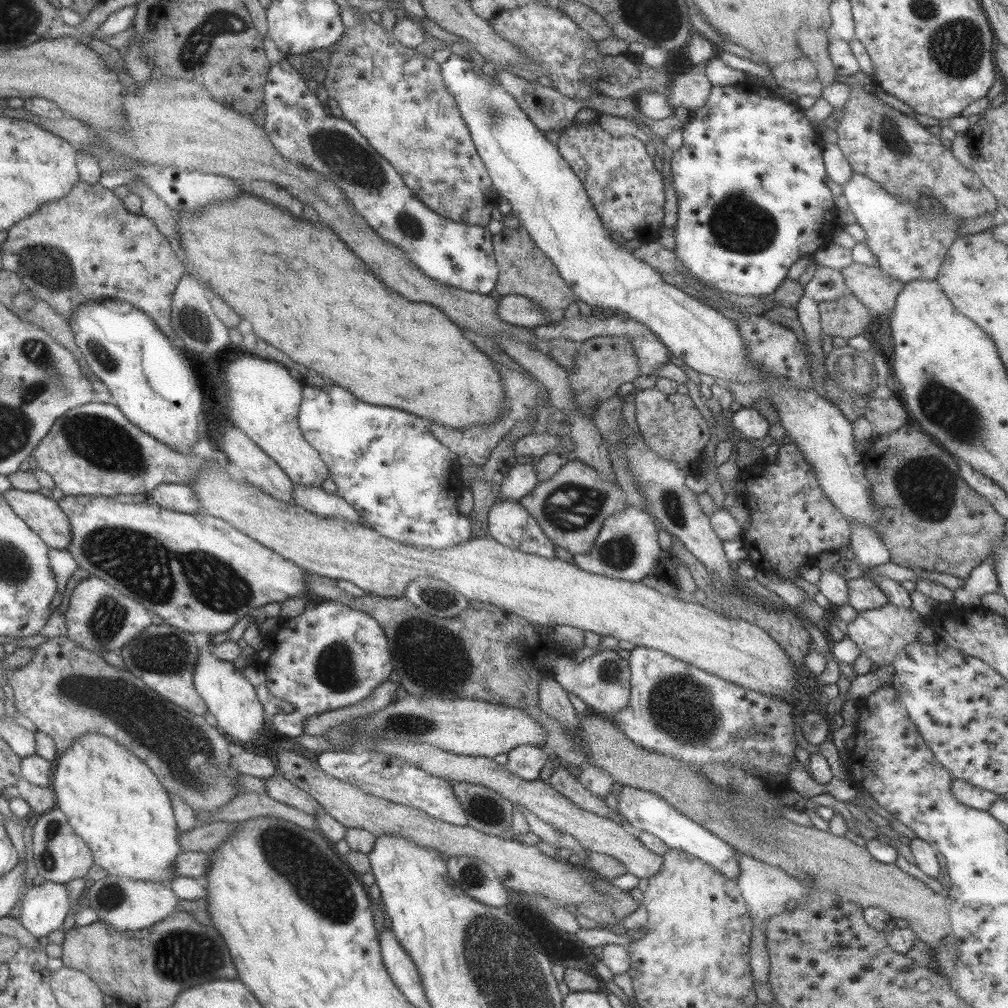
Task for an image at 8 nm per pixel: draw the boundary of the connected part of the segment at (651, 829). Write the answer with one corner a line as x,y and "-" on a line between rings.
621,785
617,795
617,803
618,812
621,812
620,814
625,817
625,820
636,833
647,832
662,840
668,849
681,850
685,854
691,854
691,856
703,860
705,864
709,864
717,872
721,872
725,878
735,881
735,878
739,876
739,861
737,861
735,849
708,832
703,826
677,812
663,798
659,798
659,795
629,785

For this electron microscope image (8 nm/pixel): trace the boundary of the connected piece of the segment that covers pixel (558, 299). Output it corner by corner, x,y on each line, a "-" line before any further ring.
521,226
514,230
503,227
498,238
494,238
492,250
498,267
495,292
499,296
525,296
545,311
547,325
559,323
563,319
567,306
574,303
573,293
567,283
560,278
551,260
535,247
528,233

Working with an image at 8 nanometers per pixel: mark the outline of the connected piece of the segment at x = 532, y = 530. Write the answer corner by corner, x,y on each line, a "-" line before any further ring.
496,500
488,515
488,537
519,552
553,558
553,543
517,500

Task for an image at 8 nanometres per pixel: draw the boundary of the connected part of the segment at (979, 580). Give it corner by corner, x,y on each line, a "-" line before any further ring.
995,555
981,561
963,580
963,585
954,590
954,604
963,608
979,605
979,598
989,592
998,592
999,583
993,569

